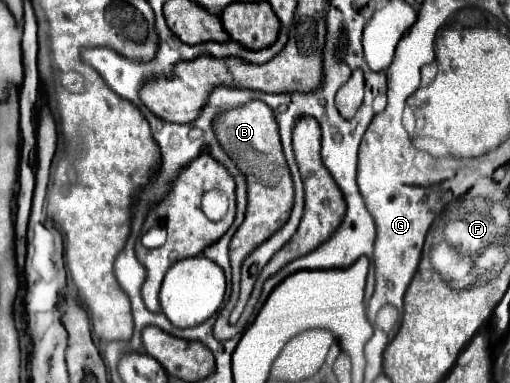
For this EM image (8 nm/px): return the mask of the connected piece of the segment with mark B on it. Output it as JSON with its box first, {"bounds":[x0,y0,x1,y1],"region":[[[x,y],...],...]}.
{"bounds":[214,100,294,288],"region":[[[250,100],[250,104],[242,106],[242,108],[232,108],[230,112],[222,112],[222,116],[218,116],[218,120],[214,120],[214,134],[218,136],[218,142],[222,144],[224,152],[238,164],[240,172],[246,176],[246,184],[248,184],[248,206],[246,206],[246,218],[242,222],[242,226],[236,230],[236,234],[232,236],[230,242],[230,262],[232,262],[232,284],[236,288],[236,284],[240,282],[240,266],[244,262],[244,258],[258,246],[262,244],[266,238],[270,238],[276,230],[282,228],[282,224],[288,220],[292,204],[294,204],[294,186],[292,186],[292,178],[288,172],[288,166],[282,158],[282,146],[280,146],[280,136],[278,136],[278,126],[274,120],[272,110],[260,102],[260,100]]]}

